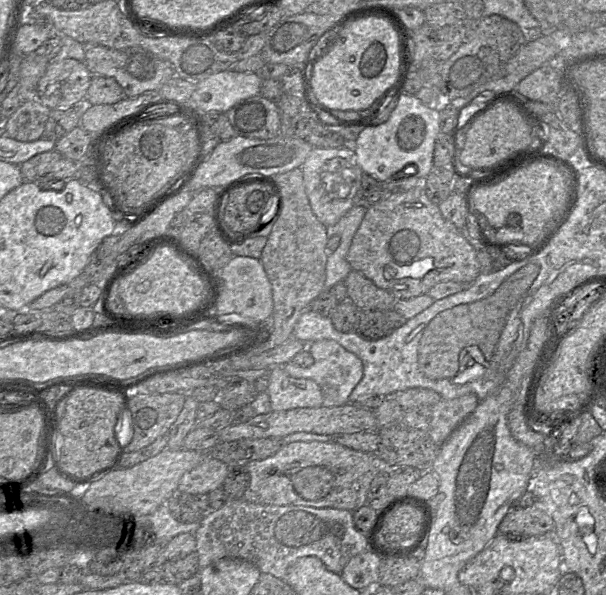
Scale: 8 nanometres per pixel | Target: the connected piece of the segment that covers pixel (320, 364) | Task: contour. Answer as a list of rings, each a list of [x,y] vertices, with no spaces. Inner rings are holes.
[[[319,340],[308,345],[314,362],[309,367],[300,367],[292,362],[284,365],[284,371],[295,378],[311,379],[318,384],[323,397],[323,407],[338,407],[349,402],[352,390],[363,377],[362,361],[333,340]]]

